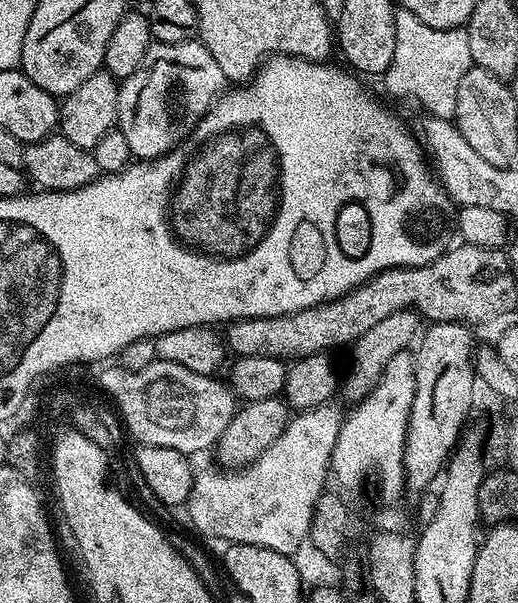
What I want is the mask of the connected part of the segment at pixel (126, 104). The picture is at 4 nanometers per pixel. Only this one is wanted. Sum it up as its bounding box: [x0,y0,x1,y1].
[117,41,228,161]

